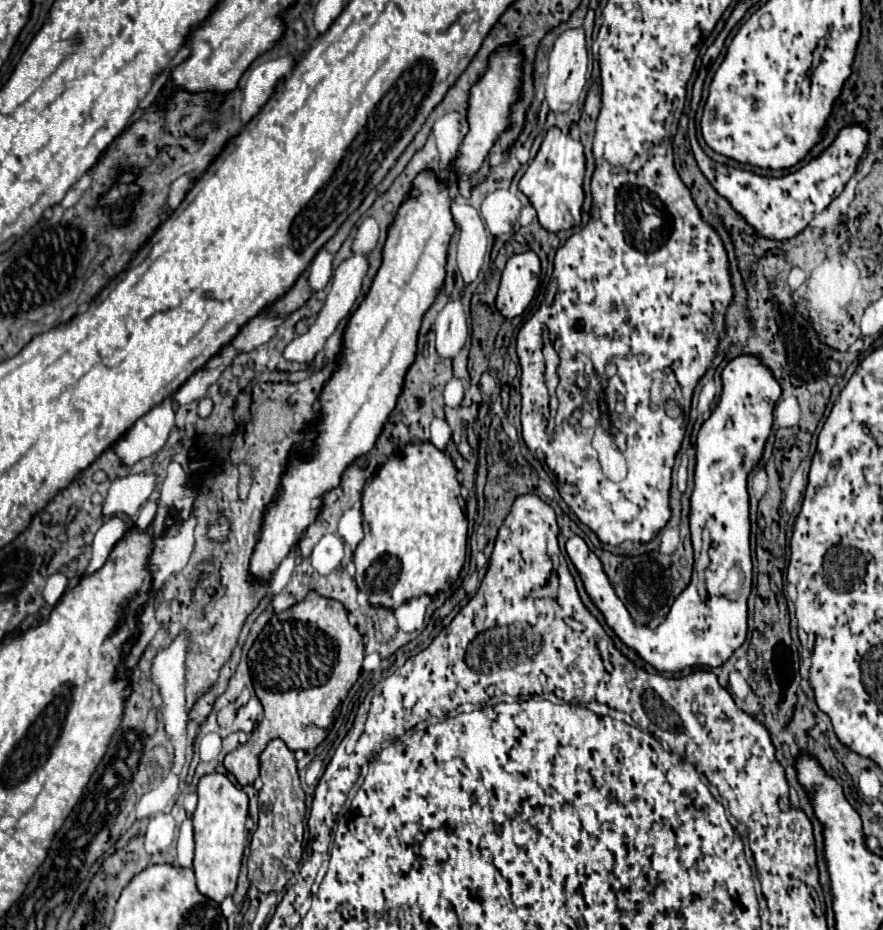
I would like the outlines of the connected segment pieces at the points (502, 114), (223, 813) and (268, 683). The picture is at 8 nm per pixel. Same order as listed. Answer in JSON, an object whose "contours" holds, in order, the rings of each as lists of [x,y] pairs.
{"contours":[[[[502,47],[496,55],[492,55],[486,75],[470,89],[470,107],[468,107],[468,123],[470,131],[460,147],[460,155],[456,159],[456,173],[462,177],[470,177],[484,161],[488,149],[494,145],[496,137],[508,127],[510,105],[518,99],[520,93],[520,53],[512,51],[512,47]]],[[[212,773],[204,775],[198,783],[198,807],[192,815],[194,821],[194,873],[198,891],[208,895],[216,903],[222,903],[224,897],[234,895],[238,873],[242,867],[244,847],[246,847],[246,817],[248,817],[248,795],[236,787],[226,775]]],[[[310,591],[304,597],[304,601],[274,615],[268,621],[268,625],[262,629],[262,633],[258,635],[258,639],[254,641],[248,653],[248,667],[252,673],[252,683],[254,683],[258,699],[264,705],[264,719],[258,723],[258,727],[252,731],[250,739],[244,745],[240,745],[236,751],[224,757],[224,767],[238,779],[240,785],[250,785],[260,775],[258,757],[268,745],[268,741],[282,737],[288,743],[290,751],[316,749],[326,739],[326,729],[330,727],[336,707],[346,699],[348,691],[360,677],[362,661],[364,661],[362,635],[358,633],[354,625],[350,625],[348,611],[344,609],[340,601],[326,599],[318,595],[316,591]]]]}

